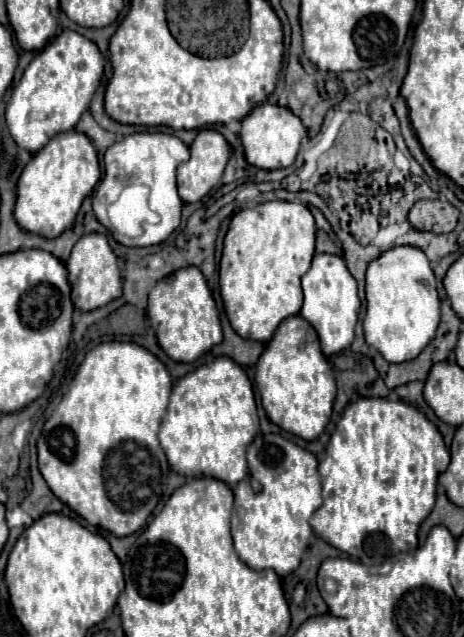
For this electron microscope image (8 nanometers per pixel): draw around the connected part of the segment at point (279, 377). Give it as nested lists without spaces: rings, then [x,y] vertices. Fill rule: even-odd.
[[[291,316],[279,324],[275,336],[271,338],[271,342],[267,342],[265,352],[261,354],[261,358],[255,366],[255,384],[261,394],[261,404],[267,412],[267,416],[271,418],[273,424],[283,428],[285,432],[291,432],[303,440],[315,440],[325,430],[325,426],[331,418],[333,400],[335,400],[335,392],[337,392],[335,376],[333,376],[331,364],[327,362],[327,358],[323,356],[323,352],[319,348],[319,338],[315,334],[315,328],[305,318]]]

